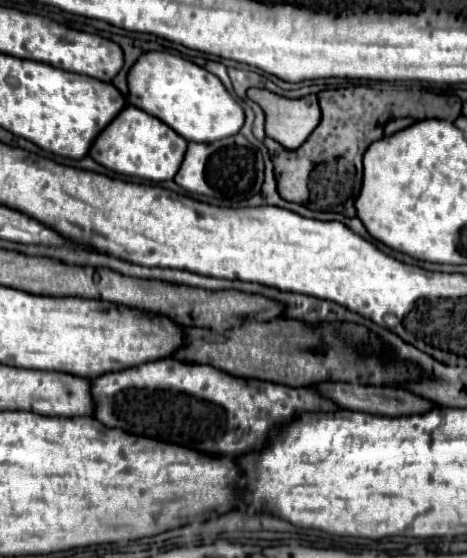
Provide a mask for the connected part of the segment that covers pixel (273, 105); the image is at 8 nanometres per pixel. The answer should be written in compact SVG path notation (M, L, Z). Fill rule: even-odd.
M250 88L248 98L254 100L256 104L260 104L262 110L266 112L266 136L274 138L276 142L280 142L288 150L300 148L308 140L308 136L316 130L316 126L320 124L320 106L318 106L316 94L308 94L304 98L290 100L290 98L278 96L274 92L270 92L270 90Z

